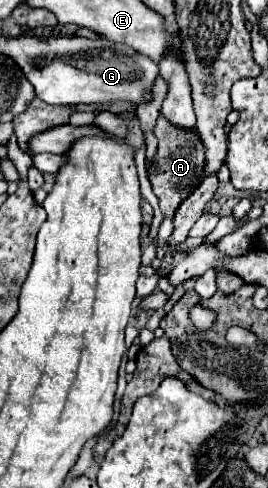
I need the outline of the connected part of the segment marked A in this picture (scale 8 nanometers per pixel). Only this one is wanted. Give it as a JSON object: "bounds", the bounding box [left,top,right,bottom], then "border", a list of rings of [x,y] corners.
{"bounds":[150,116,204,218],"border":[[[164,116],[158,118],[156,126],[154,126],[154,134],[160,142],[160,150],[158,150],[158,174],[150,174],[150,182],[152,182],[152,190],[160,200],[160,212],[166,218],[174,218],[176,208],[180,206],[180,202],[194,190],[194,184],[200,184],[202,178],[202,164],[204,164],[204,148],[202,142],[196,134],[196,130],[182,130],[172,126]]]}

